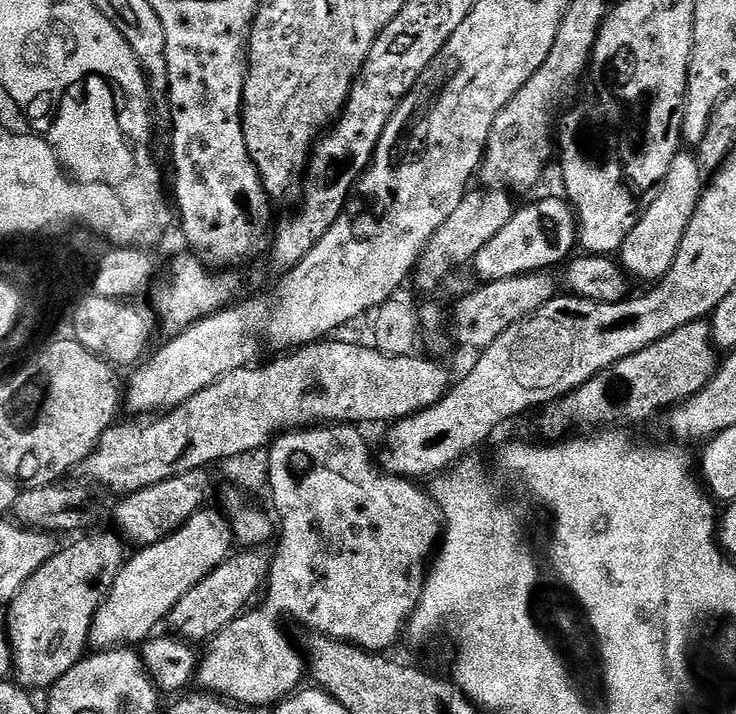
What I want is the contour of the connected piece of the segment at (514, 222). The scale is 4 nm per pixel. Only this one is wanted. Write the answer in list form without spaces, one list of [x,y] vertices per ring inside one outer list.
[[[559,199],[536,200],[525,208],[517,207],[510,222],[506,222],[506,226],[502,226],[502,230],[498,230],[482,250],[478,250],[474,269],[481,276],[481,281],[525,276],[527,272],[543,273],[552,270],[548,268],[555,264],[563,265],[573,255],[572,247],[575,249],[578,244],[576,214],[567,199]]]

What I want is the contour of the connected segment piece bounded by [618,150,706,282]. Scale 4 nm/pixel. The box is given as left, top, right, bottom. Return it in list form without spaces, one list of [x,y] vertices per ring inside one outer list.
[[[687,151],[677,152],[674,160],[670,162],[664,181],[651,193],[638,226],[630,230],[630,238],[626,238],[626,242],[620,247],[619,263],[633,281],[659,282],[664,279],[670,266],[674,266],[678,246],[682,246],[682,234],[686,234],[686,226],[690,226],[690,218],[694,218],[694,210],[698,206],[700,195],[704,193],[706,176],[699,159]]]

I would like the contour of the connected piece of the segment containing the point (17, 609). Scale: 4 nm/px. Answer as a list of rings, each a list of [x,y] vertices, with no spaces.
[[[96,534],[73,539],[76,541],[69,548],[61,547],[7,605],[14,680],[25,690],[51,688],[89,651],[88,635],[94,614],[114,586],[114,578],[118,578],[126,559],[125,545],[119,535],[92,535]]]

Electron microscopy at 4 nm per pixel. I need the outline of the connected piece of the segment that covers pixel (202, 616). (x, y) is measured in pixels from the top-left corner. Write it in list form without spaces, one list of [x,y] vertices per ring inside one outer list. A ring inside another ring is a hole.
[[[240,550],[219,564],[202,582],[198,582],[184,595],[182,602],[174,606],[168,615],[166,624],[172,628],[179,639],[185,642],[207,642],[216,636],[230,622],[243,616],[246,609],[253,603],[252,599],[261,591],[262,585],[268,579],[270,567],[269,557],[263,556],[260,550]]]

